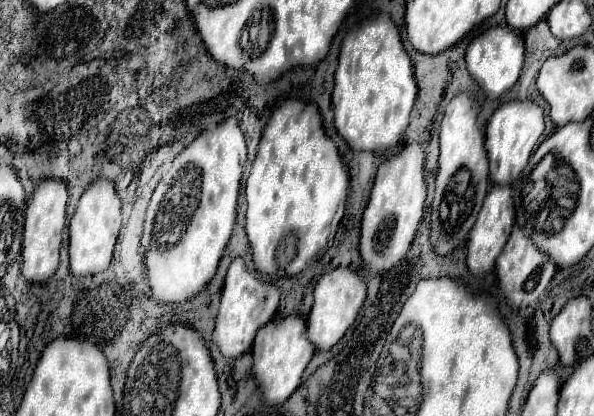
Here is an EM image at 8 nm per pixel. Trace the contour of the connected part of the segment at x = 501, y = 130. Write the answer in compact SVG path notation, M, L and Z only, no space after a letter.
M510 100L496 108L486 124L486 150L490 160L490 180L494 184L510 184L526 168L538 138L544 132L544 110L534 100Z

